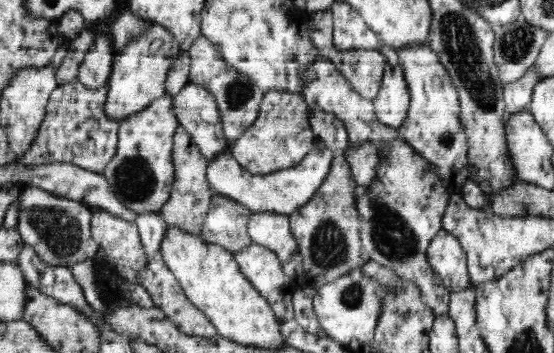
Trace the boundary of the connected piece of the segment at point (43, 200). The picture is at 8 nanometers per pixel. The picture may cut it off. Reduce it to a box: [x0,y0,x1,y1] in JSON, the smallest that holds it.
[16,187,97,267]

